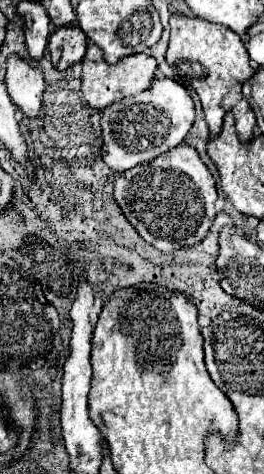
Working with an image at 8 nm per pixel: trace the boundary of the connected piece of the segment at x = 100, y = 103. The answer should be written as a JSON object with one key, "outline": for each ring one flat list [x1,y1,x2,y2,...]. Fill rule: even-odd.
{"outline":[[95,44,87,46,87,52,85,52,81,64,83,64,81,92,83,92,85,100,87,100,87,104,97,108,97,110,107,108,115,100,121,100,125,96,133,96,137,92,147,90,151,86,155,70,157,70,157,60,153,56,149,56,149,54,133,54,133,56,125,56,117,64,107,64,103,60,101,50]]}

